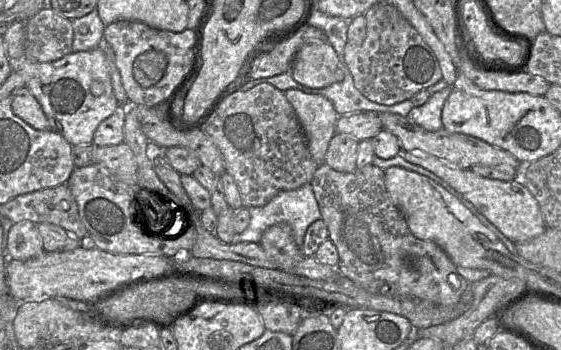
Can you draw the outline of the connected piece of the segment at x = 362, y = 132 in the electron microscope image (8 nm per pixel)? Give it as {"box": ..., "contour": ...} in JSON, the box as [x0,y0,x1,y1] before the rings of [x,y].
{"box":[336,112,381,140],"contour":[[[362,112],[338,116],[336,132],[347,134],[357,140],[371,140],[381,130],[380,113]]]}

